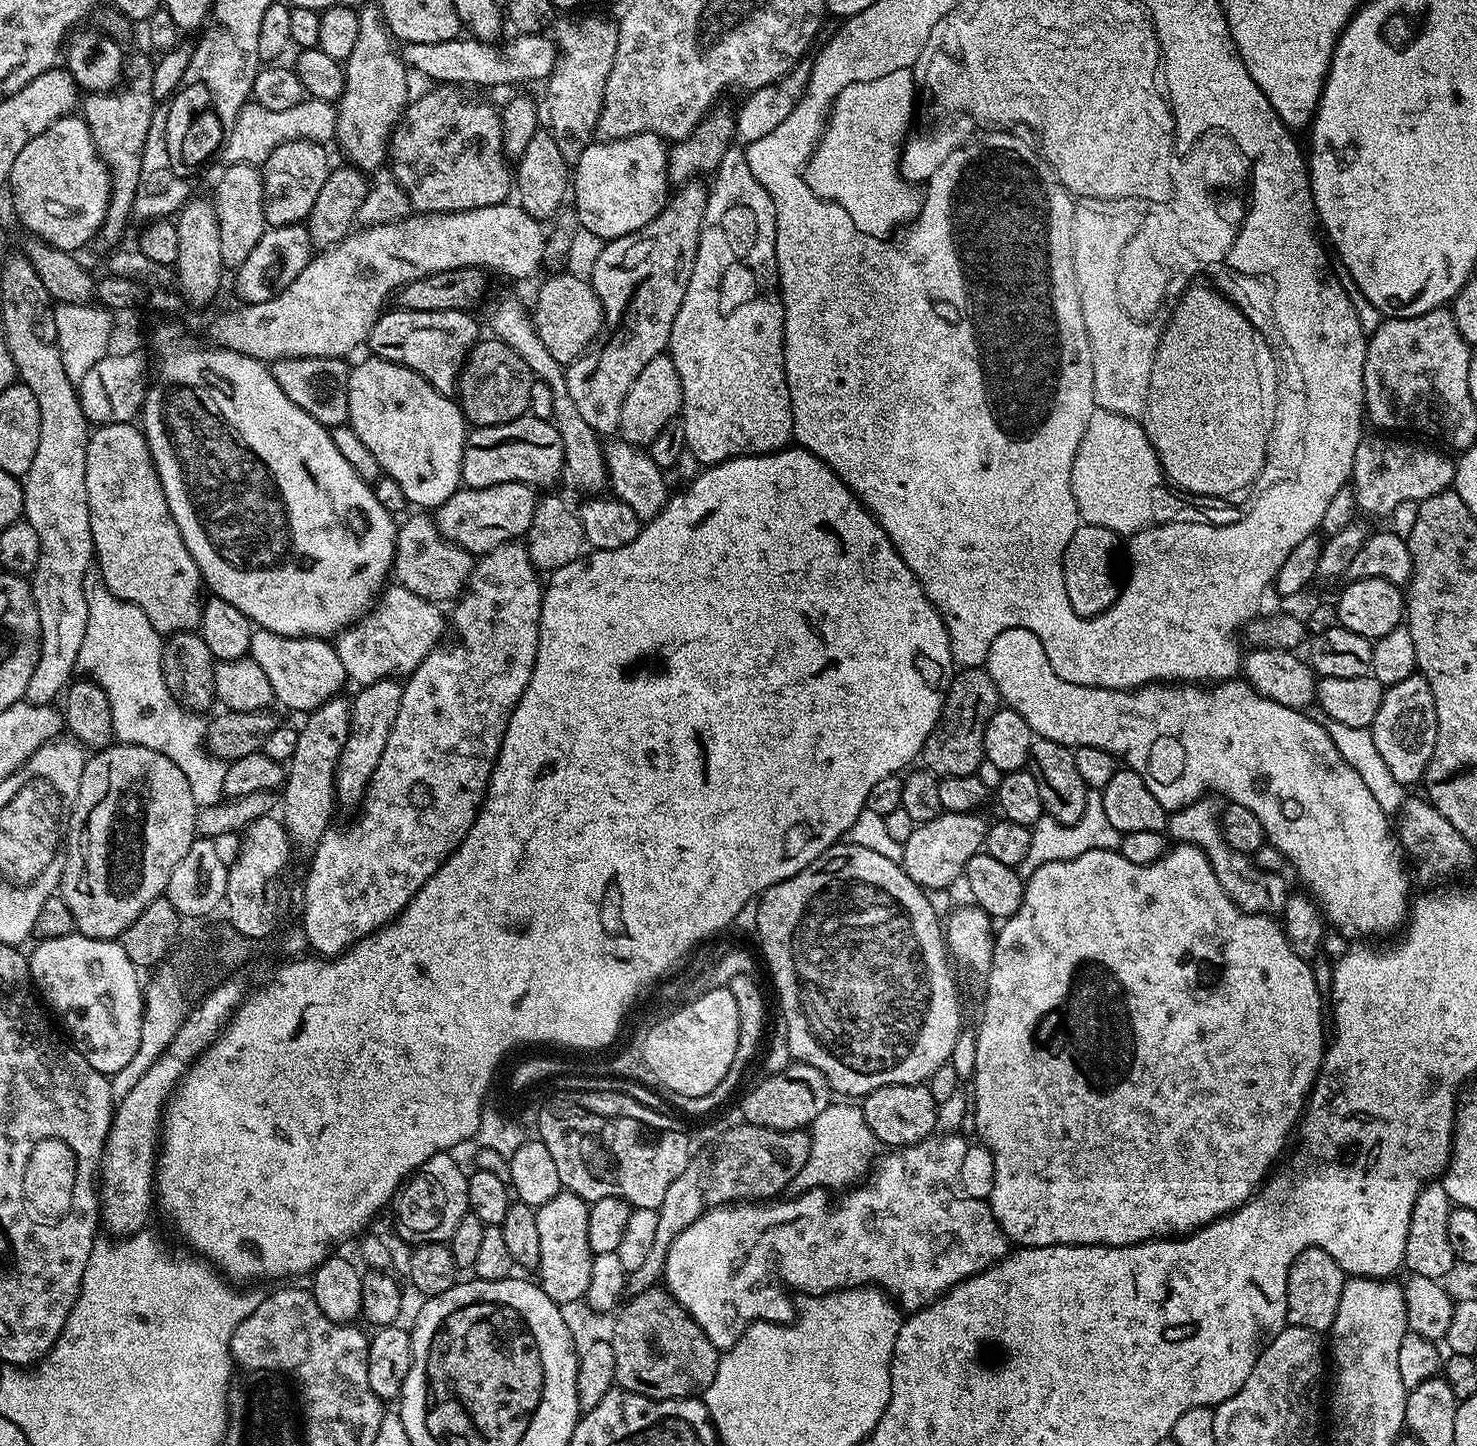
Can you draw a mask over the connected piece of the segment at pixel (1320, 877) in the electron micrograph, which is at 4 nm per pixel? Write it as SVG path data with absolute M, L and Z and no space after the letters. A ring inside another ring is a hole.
M1025 628L1002 630L1002 634L998 634L998 638L994 638L994 642L990 642L986 667L990 678L998 686L1001 701L1007 707L1013 708L1018 714L1022 714L1022 718L1026 718L1026 722L1032 727L1033 733L1039 739L1058 742L1073 750L1089 744L1090 746L1098 746L1098 750L1106 750L1110 755L1122 758L1122 760L1124 756L1123 763L1129 768L1134 768L1138 775L1143 776L1144 780L1152 785L1150 794L1154 794L1154 798L1158 798L1158 802L1168 806L1175 805L1177 802L1199 800L1207 793L1204 792L1207 788L1212 792L1221 792L1225 796L1223 798L1225 801L1246 806L1246 810L1250 810L1250 814L1254 814L1254 818L1258 818L1258 822L1262 822L1262 830L1267 843L1273 844L1292 863L1297 878L1308 887L1305 888L1307 895L1316 901L1325 921L1331 927L1333 924L1334 927L1340 928L1342 935L1360 936L1356 938L1384 936L1387 932L1394 931L1396 927L1399 929L1407 921L1410 911L1410 895L1408 896L1408 876L1404 873L1406 853L1400 847L1397 833L1390 823L1389 813L1384 812L1382 806L1378 806L1378 798L1374 798L1374 794L1370 794L1370 789L1367 788L1366 782L1362 782L1358 770L1351 768L1342 758L1342 754L1338 754L1338 746L1334 746L1327 727L1323 723L1319 724L1318 721L1311 720L1307 716L1309 714L1307 711L1282 706L1278 702L1267 700L1265 696L1254 691L1252 685L1243 678L1221 680L1211 686L1201 686L1196 682L1181 684L1157 682L1145 684L1143 688L1135 690L1078 686L1074 682L1066 682L1062 678L1058 678L1058 674L1054 674L1054 670L1050 666L1050 658L1046 658L1046 650L1042 650L1042 642L1038 642L1034 633Z

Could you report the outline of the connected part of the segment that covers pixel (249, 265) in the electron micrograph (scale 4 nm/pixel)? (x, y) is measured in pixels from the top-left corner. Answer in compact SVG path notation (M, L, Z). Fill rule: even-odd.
M303 223L277 228L265 227L258 246L250 250L250 258L246 258L246 262L242 262L242 266L234 272L236 292L241 296L241 301L244 304L257 304L274 298L282 290L286 290L286 286L290 286L290 282L294 282L294 278L298 278L302 270L306 270L313 255L312 239Z

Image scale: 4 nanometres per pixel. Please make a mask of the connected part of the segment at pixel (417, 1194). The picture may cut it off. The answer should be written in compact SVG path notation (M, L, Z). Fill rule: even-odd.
M452 1152L434 1154L400 1185L400 1191L394 1197L396 1232L408 1246L451 1241L460 1219L469 1215L469 1173L460 1169L454 1157Z

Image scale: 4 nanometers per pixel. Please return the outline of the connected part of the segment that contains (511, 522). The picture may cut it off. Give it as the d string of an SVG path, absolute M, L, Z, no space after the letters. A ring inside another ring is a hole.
M498 483L488 488L463 487L437 508L434 519L447 540L454 541L474 556L481 556L527 533L537 499L537 491L524 483Z

